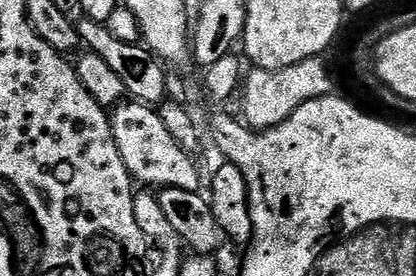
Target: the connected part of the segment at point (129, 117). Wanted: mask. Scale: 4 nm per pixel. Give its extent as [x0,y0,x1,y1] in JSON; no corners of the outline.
[110,100,200,191]

